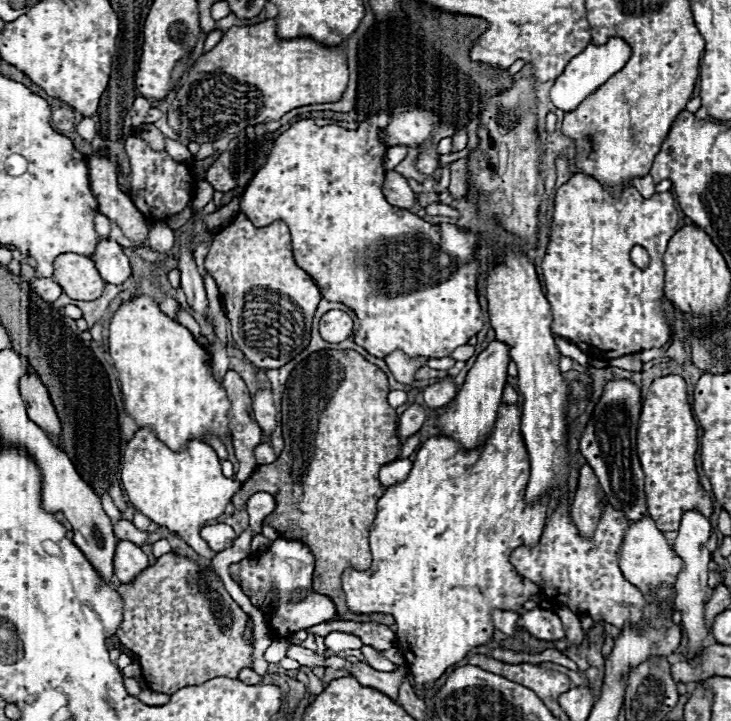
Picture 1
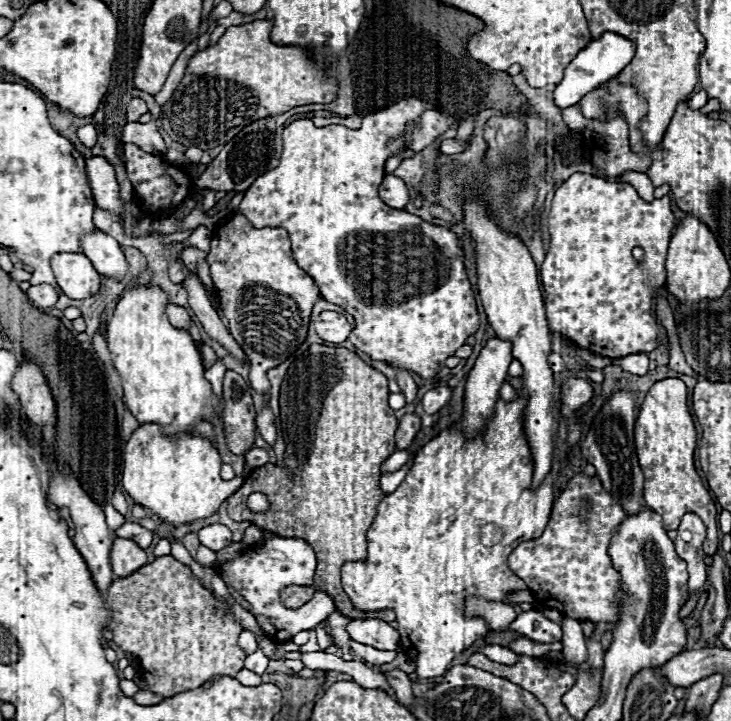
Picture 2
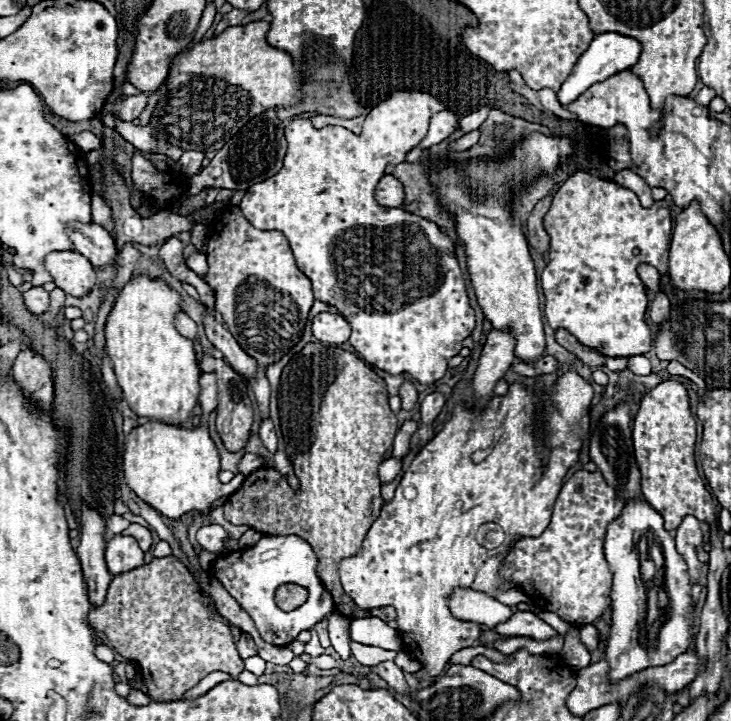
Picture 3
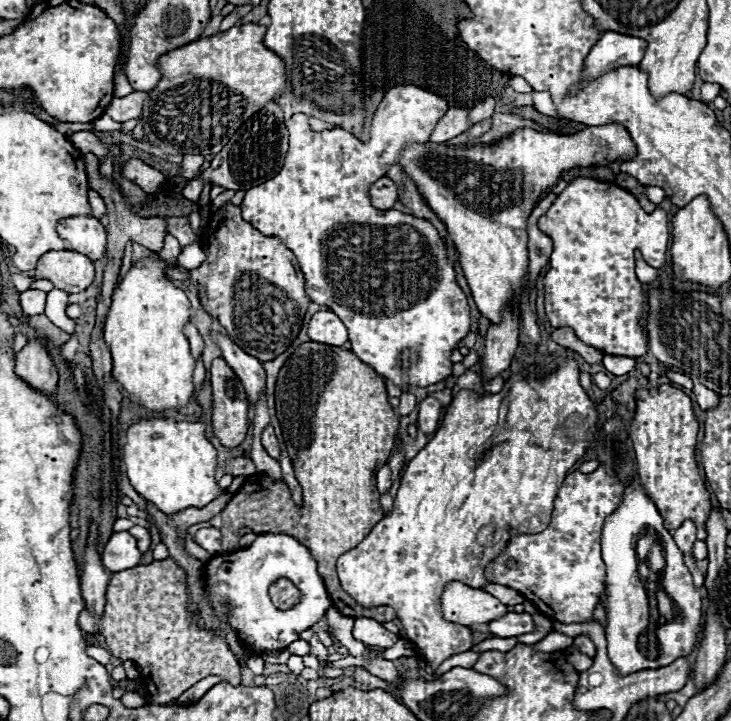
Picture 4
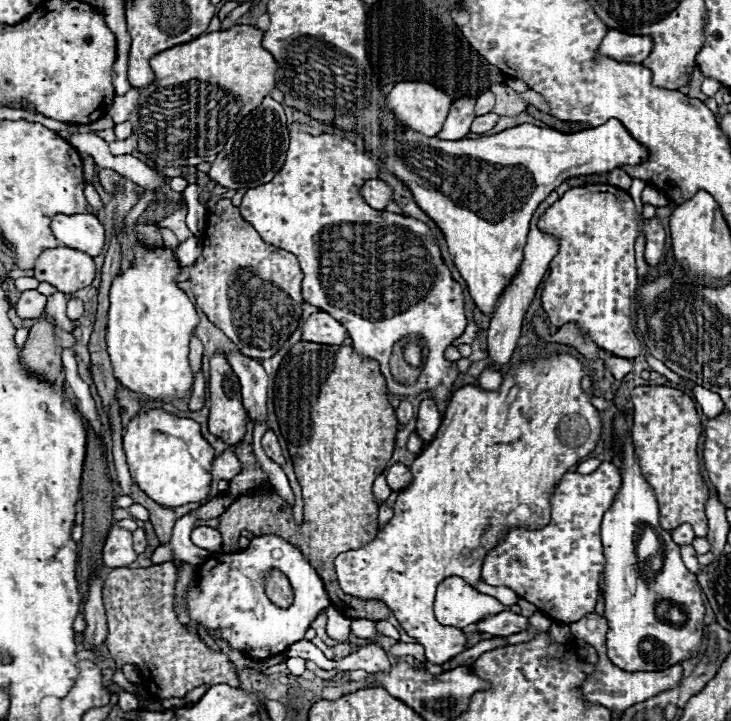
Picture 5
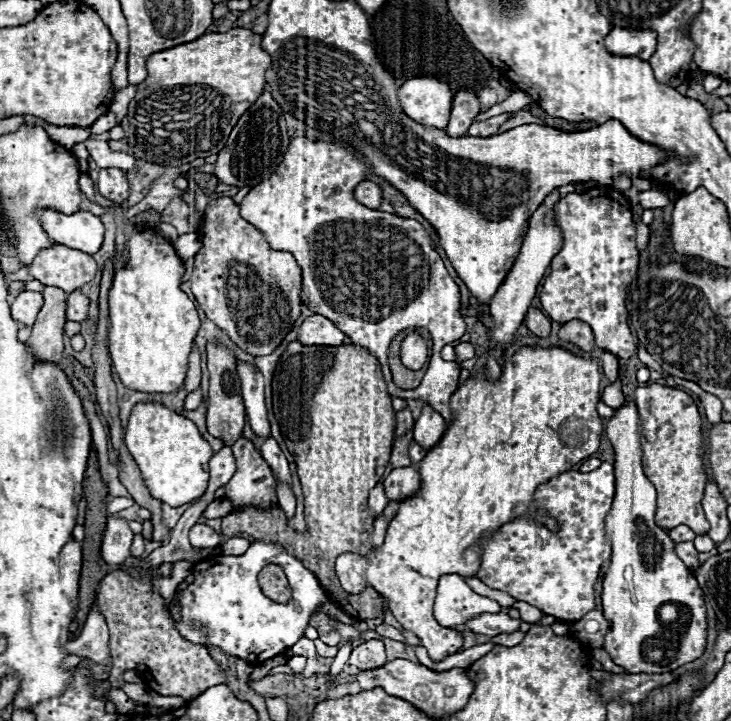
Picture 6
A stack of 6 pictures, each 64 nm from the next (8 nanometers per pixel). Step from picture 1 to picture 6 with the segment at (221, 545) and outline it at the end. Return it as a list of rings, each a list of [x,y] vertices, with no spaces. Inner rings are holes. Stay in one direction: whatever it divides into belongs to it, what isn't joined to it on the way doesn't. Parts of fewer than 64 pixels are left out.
[[[194,524],[190,528],[190,544],[196,548],[216,548],[222,544],[222,538],[214,532],[214,528],[206,524]]]

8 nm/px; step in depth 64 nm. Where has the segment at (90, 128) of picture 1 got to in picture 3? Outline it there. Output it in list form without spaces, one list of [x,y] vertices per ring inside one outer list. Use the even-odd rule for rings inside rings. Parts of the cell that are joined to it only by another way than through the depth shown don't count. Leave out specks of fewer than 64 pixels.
[[[88,130],[76,134],[76,136],[74,136],[74,142],[76,142],[76,146],[78,146],[82,152],[90,152],[90,150],[98,150],[98,148],[100,148],[98,138],[96,138],[92,132],[88,132]]]

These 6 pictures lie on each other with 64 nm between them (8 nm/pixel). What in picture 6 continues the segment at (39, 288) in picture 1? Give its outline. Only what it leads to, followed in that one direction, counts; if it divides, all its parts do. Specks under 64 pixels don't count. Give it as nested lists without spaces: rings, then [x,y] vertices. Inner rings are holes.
[[[24,290],[24,292],[20,292],[20,294],[14,298],[14,302],[12,302],[12,318],[18,320],[18,322],[24,324],[24,326],[34,326],[36,316],[38,316],[42,304],[44,304],[42,294]]]

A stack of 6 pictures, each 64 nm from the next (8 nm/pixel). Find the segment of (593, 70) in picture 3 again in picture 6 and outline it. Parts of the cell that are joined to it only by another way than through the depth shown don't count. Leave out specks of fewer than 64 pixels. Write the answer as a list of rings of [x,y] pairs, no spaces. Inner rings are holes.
[[[614,28],[606,36],[606,48],[620,56],[638,56],[648,60],[656,52],[656,34],[652,30],[620,30]]]

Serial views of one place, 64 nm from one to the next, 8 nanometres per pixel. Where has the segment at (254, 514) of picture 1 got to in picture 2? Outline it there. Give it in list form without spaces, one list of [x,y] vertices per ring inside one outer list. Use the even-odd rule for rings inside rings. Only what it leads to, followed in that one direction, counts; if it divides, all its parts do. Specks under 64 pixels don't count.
[[[252,494],[252,496],[248,498],[248,508],[250,508],[252,512],[264,512],[264,510],[268,510],[268,500],[266,500],[266,496],[264,496],[264,494]],[[252,524],[252,526],[250,526],[246,532],[244,532],[244,538],[242,538],[242,542],[246,542],[248,546],[252,546],[254,542],[258,542],[258,540],[262,540],[262,538],[264,538],[264,530]]]

